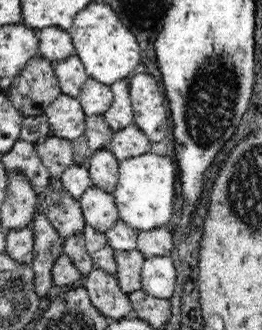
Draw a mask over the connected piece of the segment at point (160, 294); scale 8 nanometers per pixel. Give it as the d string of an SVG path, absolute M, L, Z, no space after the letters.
M171 254L145 258L141 268L141 283L146 293L156 298L172 298L176 280L176 267Z

